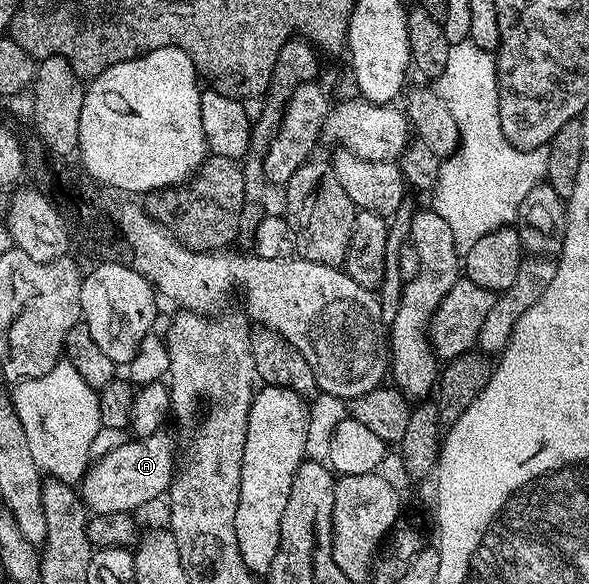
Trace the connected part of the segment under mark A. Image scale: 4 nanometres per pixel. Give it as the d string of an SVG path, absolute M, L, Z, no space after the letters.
M166 432L151 434L148 438L124 441L122 446L110 450L104 458L98 459L84 473L81 479L83 505L87 507L92 515L127 514L132 512L131 510L137 509L138 506L143 506L146 502L151 502L154 498L161 497L162 494L164 497L170 491L171 480L175 476L176 469L177 450L175 454L175 446L171 443L171 438Z

